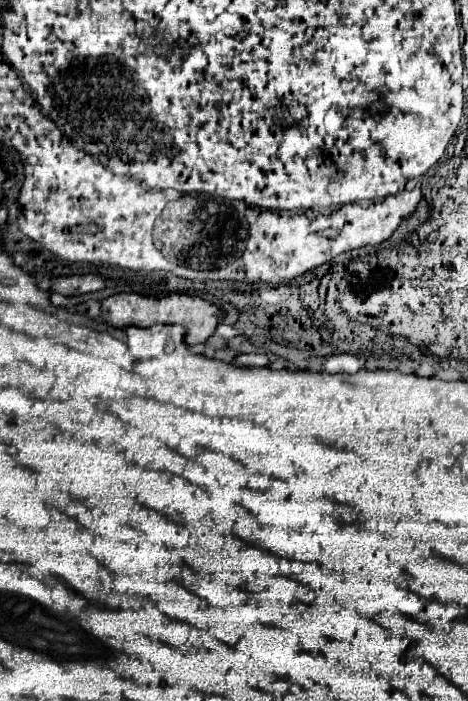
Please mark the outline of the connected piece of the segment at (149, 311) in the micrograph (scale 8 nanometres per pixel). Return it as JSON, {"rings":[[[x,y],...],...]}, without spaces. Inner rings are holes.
{"rings":[[[115,294],[103,300],[101,304],[101,322],[107,322],[115,328],[127,328],[127,326],[155,326],[155,324],[181,324],[187,330],[185,344],[195,346],[205,342],[217,328],[221,320],[221,310],[207,300],[191,294],[169,294],[163,298],[151,298],[143,294]]]}

